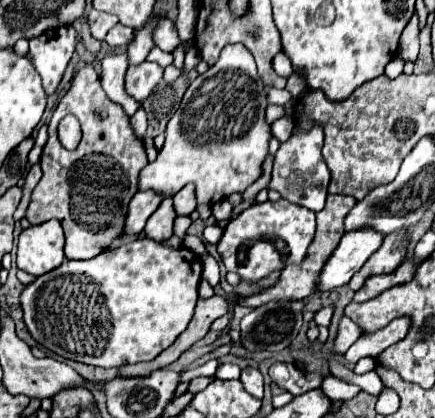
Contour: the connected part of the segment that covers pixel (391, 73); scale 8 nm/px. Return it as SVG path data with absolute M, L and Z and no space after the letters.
M394 55L392 60L390 60L390 62L386 65L384 74L386 74L388 78L394 79L403 73L403 69L404 61L397 55Z

